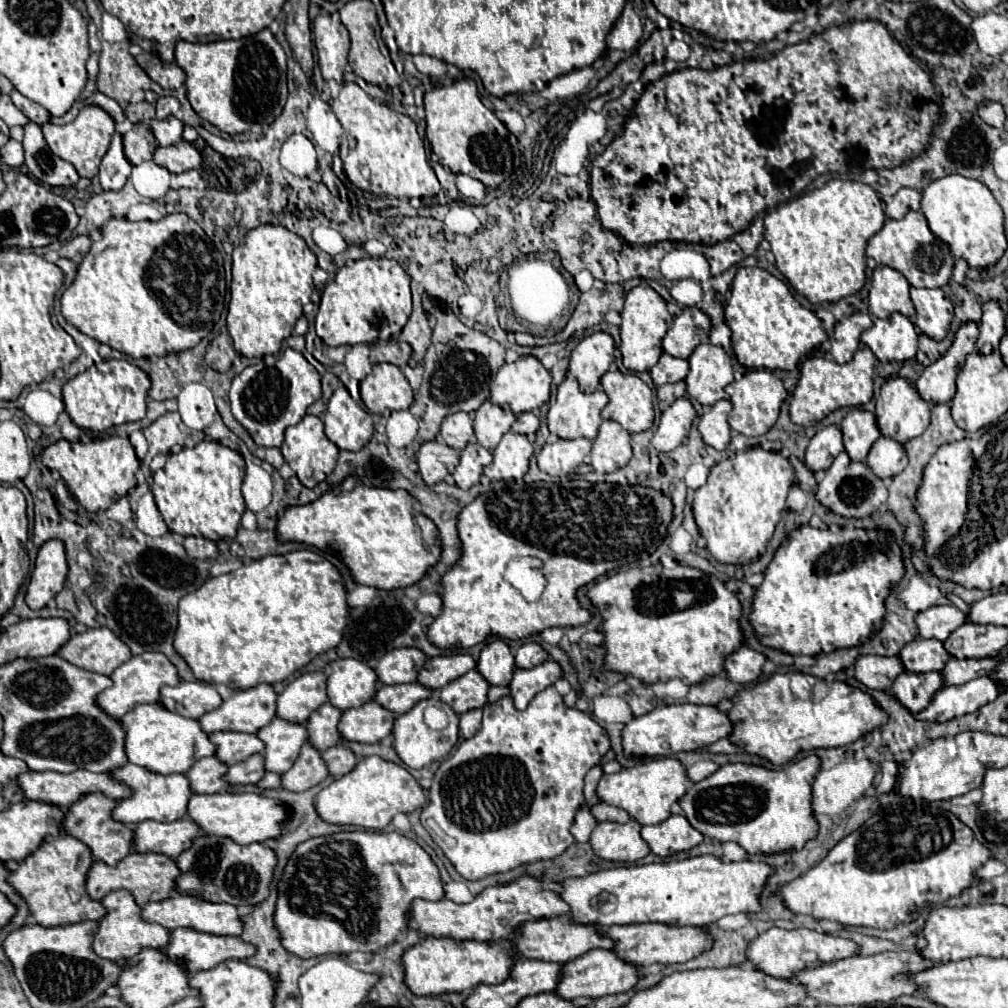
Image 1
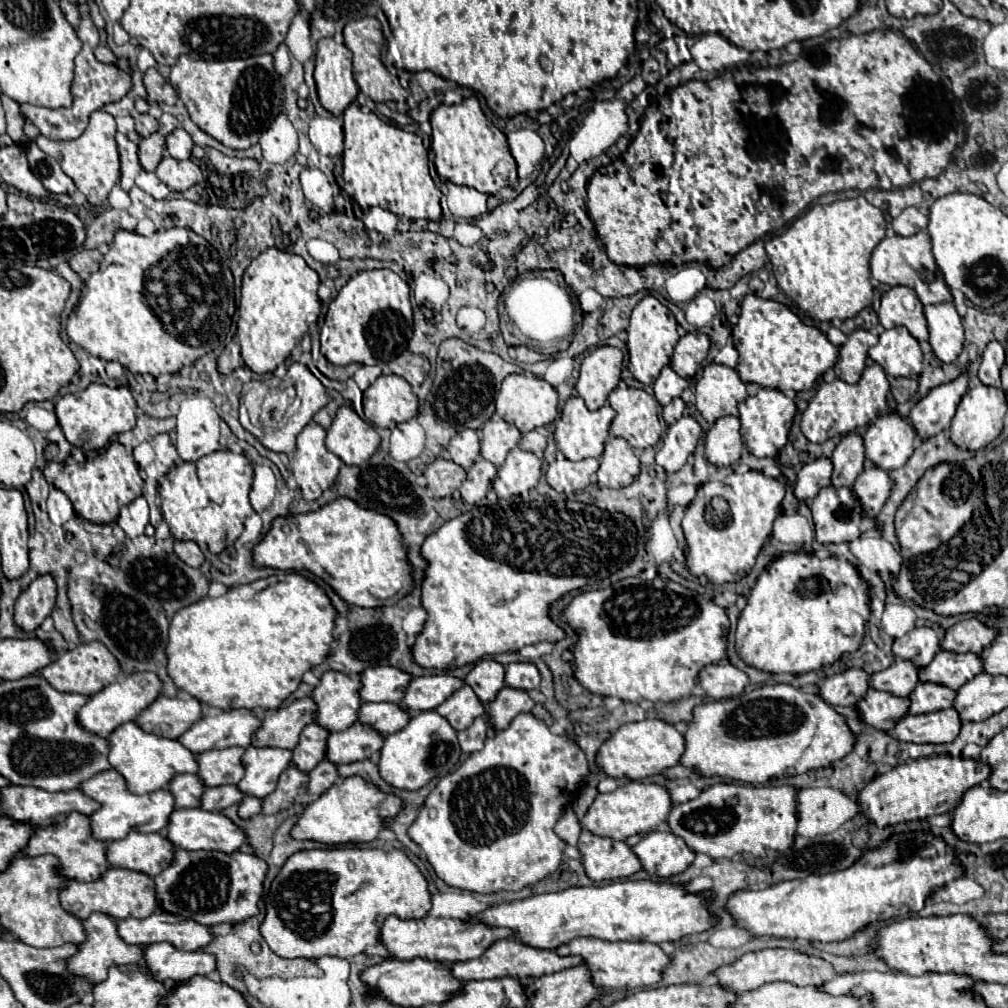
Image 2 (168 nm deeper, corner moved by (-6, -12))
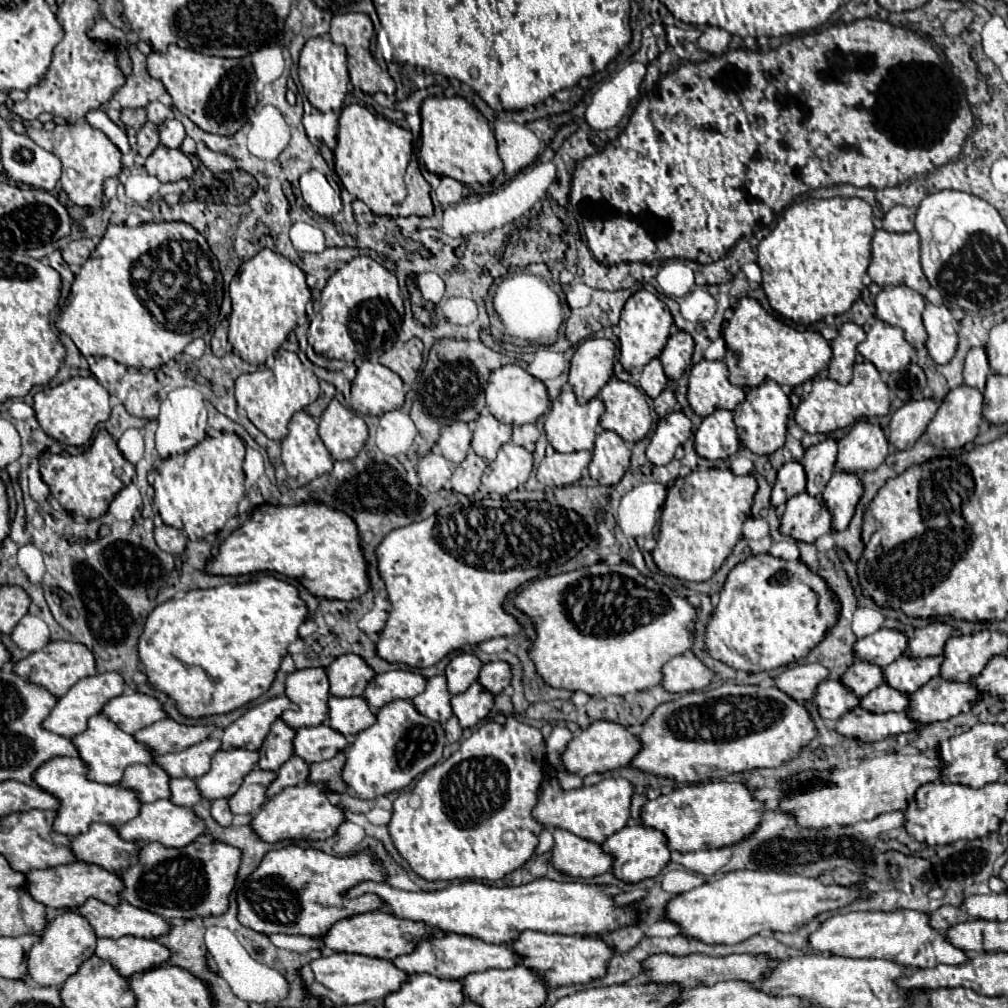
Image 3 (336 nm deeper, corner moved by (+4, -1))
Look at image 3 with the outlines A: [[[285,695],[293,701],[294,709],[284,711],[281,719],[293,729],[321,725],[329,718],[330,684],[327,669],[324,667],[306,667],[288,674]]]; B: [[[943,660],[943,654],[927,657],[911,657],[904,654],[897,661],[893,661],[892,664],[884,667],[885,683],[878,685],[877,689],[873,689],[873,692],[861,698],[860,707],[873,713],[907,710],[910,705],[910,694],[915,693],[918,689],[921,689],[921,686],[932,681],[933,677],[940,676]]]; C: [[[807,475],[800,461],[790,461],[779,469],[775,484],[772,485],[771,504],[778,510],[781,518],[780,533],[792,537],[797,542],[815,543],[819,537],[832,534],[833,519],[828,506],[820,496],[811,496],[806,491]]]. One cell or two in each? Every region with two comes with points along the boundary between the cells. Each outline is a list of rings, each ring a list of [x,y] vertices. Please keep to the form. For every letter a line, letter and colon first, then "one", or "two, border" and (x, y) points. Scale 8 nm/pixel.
A: one
B: two, border (884, 683), (897, 688), (909, 694)
C: two, border (805, 490), (792, 496), (782, 509)

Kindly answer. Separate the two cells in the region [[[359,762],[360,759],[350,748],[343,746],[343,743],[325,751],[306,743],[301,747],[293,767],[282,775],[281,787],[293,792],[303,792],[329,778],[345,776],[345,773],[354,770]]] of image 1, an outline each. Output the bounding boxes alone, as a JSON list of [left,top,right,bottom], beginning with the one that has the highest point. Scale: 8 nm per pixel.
[[281,743,329,792],[322,743,360,779]]

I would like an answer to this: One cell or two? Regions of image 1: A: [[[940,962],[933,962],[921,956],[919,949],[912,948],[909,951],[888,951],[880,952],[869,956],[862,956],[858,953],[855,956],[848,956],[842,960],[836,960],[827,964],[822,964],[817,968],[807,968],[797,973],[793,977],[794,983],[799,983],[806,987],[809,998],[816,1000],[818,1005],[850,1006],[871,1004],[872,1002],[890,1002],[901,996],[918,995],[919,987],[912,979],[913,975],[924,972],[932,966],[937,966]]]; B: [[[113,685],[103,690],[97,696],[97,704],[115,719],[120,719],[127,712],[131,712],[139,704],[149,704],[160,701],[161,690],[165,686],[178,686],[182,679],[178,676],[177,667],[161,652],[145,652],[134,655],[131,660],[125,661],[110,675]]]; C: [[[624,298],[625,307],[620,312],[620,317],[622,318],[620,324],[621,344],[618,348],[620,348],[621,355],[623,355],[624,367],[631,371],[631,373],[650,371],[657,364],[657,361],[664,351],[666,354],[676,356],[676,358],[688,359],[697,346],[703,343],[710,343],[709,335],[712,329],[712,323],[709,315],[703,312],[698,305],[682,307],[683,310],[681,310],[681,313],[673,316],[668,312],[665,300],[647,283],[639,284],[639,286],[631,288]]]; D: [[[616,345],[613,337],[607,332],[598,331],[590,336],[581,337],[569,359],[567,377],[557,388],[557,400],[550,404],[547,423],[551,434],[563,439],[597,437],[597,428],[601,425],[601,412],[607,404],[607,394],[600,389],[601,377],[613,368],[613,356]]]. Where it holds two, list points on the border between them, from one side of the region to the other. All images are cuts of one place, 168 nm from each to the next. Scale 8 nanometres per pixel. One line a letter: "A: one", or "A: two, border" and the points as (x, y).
A: one
B: one
C: two, border (674, 316), (666, 334), (661, 340), (663, 351)
D: two, border (567, 376), (570, 374), (583, 391), (599, 389)

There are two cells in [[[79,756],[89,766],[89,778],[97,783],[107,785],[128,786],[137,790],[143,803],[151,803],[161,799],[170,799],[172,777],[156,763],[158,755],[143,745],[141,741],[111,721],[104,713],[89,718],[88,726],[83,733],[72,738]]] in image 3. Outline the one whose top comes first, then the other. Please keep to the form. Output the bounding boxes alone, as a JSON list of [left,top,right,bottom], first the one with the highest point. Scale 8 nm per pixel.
[[72,713,158,785],[121,763,172,803]]

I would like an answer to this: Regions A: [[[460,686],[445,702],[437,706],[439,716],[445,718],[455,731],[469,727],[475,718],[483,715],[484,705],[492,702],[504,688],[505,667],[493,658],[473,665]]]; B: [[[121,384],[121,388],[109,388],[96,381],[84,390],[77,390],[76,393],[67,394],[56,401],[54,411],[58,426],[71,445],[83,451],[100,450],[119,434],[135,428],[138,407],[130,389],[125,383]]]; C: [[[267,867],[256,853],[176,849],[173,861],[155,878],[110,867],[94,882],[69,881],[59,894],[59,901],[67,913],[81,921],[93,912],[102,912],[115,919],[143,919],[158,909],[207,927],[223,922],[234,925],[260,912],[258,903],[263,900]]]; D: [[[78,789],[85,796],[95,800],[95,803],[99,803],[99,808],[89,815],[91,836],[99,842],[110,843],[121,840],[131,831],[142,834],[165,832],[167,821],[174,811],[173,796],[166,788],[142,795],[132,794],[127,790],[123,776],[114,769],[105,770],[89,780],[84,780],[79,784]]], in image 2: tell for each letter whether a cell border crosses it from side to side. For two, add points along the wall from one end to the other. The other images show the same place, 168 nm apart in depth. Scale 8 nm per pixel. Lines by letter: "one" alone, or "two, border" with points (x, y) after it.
A: two, border (464, 684), (466, 683), (471, 688), (483, 705)
B: one
C: two, border (152, 878), (154, 899), (158, 908)
D: one

